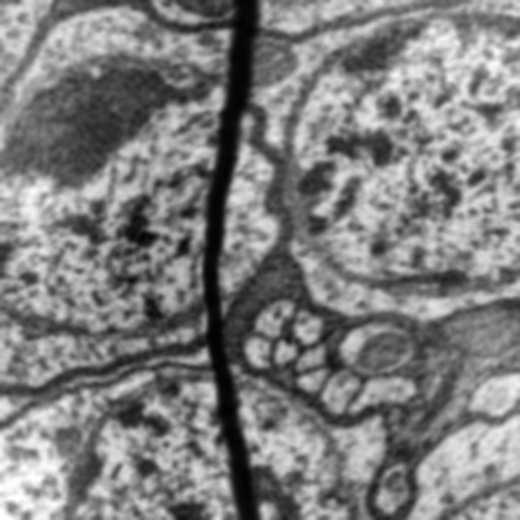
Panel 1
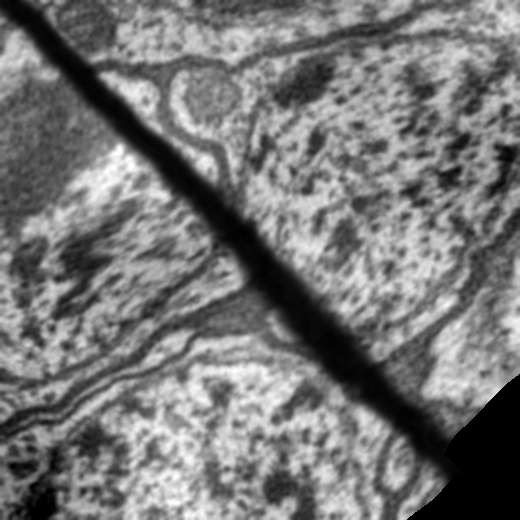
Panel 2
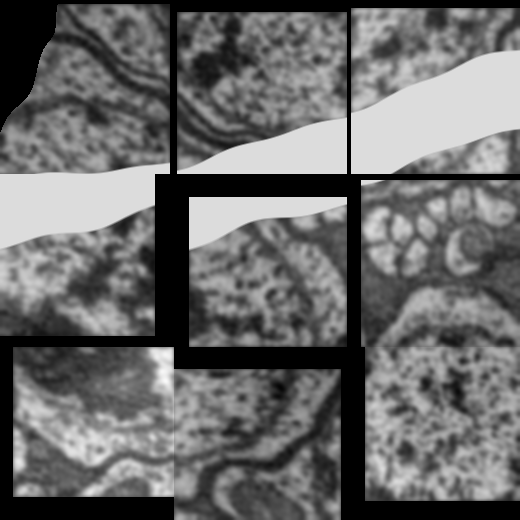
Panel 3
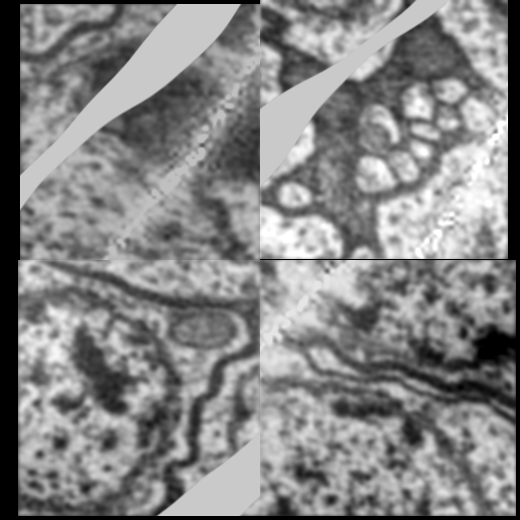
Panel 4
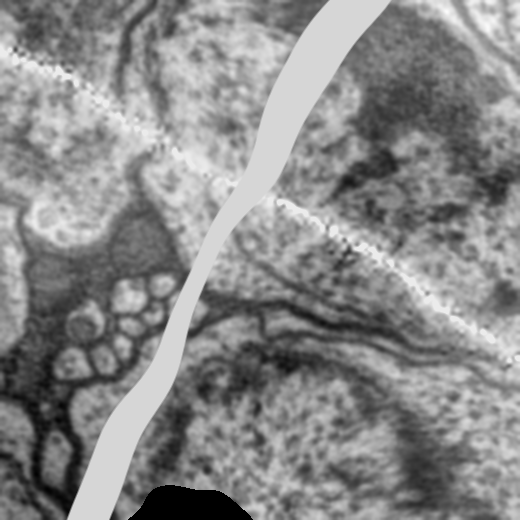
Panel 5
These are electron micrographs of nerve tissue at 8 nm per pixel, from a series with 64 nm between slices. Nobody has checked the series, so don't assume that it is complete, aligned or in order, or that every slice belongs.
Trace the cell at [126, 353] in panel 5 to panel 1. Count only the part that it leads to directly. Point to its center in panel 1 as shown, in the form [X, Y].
[310, 383]

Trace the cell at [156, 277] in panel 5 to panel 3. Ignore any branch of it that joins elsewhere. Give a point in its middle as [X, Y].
[385, 257]

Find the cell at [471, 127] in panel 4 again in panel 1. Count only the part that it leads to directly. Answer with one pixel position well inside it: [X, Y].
[257, 352]

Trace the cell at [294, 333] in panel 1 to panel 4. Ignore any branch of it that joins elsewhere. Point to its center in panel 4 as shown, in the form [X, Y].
[419, 104]

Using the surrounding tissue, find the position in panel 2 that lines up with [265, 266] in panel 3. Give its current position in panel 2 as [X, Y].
[139, 312]

